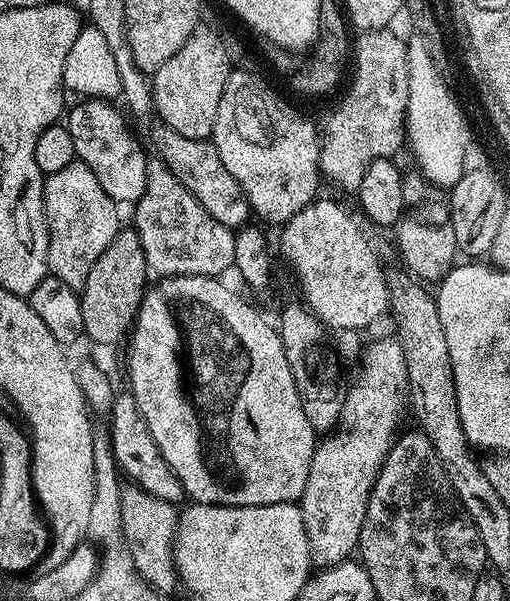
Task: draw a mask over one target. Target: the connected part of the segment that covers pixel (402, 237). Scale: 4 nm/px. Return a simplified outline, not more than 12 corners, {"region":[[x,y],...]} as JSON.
{"region":[[405,176],[397,248],[418,281],[459,256],[446,189]]}

